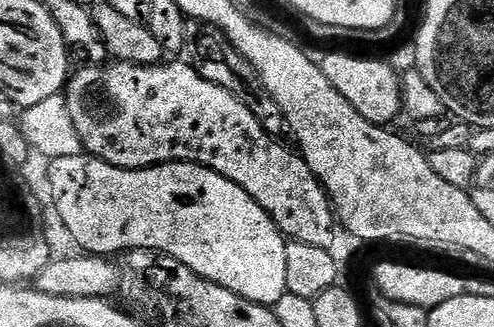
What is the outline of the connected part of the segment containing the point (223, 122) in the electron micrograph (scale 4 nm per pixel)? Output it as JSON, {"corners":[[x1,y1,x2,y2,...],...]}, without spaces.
{"corners":[[109,60,103,64,84,64,80,71,73,73,66,83,66,89,63,91,66,104,70,108,70,120,74,120,74,128,78,131,78,136,82,140,84,150,91,154,93,158,101,158,106,164,114,164,123,170,145,170,151,166,161,166,167,162,192,162,196,166,206,166,208,169,226,176,234,184,242,187,265,212,272,217,274,224,280,229,285,239,301,242,302,244,314,244,314,248,326,248,332,250,336,242,336,230,338,231,338,219,336,211,332,204,332,199,324,191,324,186,314,176,314,172,306,164,306,160,299,153,290,151,284,147,283,141,277,140,271,134,258,124,254,112,242,104,226,88,218,88,218,84,210,84,200,75,195,68,187,61,176,62,180,60,168,60,159,66,135,66,133,62,118,62]]}

